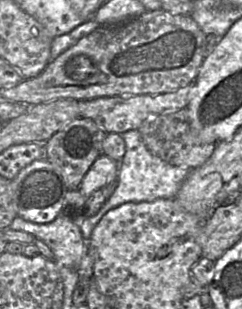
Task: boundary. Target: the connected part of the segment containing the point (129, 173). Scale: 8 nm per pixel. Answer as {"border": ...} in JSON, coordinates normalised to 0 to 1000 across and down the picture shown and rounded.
{"border":[[[570,421],[508,427],[500,440],[517,453],[517,498],[492,524],[483,605],[397,693],[364,706],[331,706],[326,735],[355,783],[372,773],[393,731],[450,680],[512,657],[719,641],[789,550],[707,534],[628,498],[595,466]]]}

